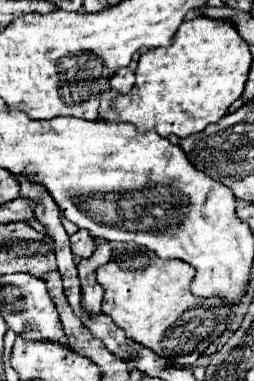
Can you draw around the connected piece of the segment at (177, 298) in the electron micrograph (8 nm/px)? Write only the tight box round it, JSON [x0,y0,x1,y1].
[96,254,230,360]

